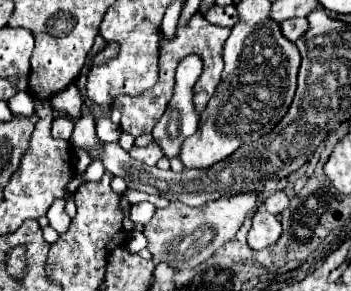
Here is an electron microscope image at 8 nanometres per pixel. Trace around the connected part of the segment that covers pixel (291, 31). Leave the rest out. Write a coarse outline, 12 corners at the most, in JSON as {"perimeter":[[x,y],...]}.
{"perimeter":[[290,18],[280,24],[282,34],[296,42],[308,28],[306,18]]}

